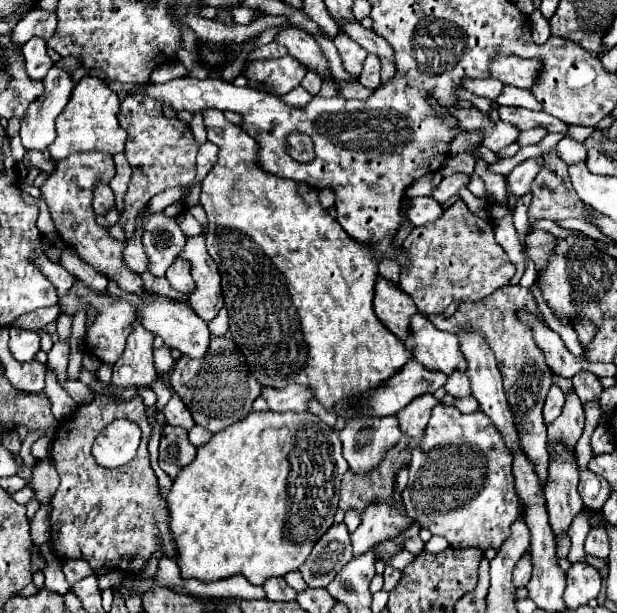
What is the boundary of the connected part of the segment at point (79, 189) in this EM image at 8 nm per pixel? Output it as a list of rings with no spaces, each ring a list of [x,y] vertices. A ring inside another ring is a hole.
[[[72,155],[72,159],[64,159],[64,163],[56,163],[56,171],[48,177],[42,187],[42,199],[48,203],[50,215],[56,223],[56,231],[60,231],[62,239],[72,245],[84,261],[94,265],[106,277],[112,277],[122,289],[130,293],[142,295],[142,281],[136,273],[128,271],[122,265],[122,249],[124,243],[114,241],[108,231],[94,221],[92,209],[92,189],[96,181],[108,183],[114,177],[114,161],[108,155]]]

